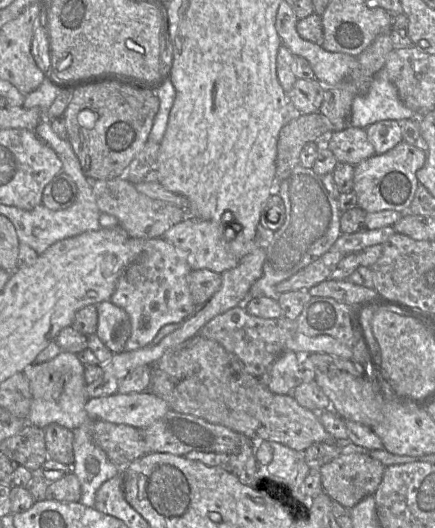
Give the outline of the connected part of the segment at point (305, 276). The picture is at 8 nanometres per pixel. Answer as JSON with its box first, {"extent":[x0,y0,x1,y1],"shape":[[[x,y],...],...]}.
{"extent":[275,251,346,295],"shape":[[[328,251],[307,267],[299,271],[296,275],[284,280],[275,286],[278,295],[298,291],[309,290],[310,288],[326,281],[337,264],[346,255],[337,251]]]}

